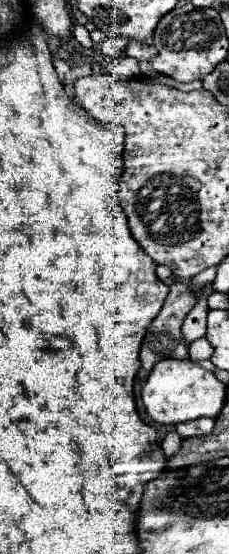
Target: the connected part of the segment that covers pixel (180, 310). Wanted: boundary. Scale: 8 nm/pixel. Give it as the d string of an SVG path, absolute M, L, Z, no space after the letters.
M173 281L171 283L171 291L163 303L161 313L155 317L155 321L151 323L151 329L147 331L143 345L141 345L141 367L143 373L149 373L153 369L153 365L161 359L189 359L189 347L187 343L181 339L181 321L183 317L189 313L191 305L195 305L195 293L193 289L183 283L183 281Z

